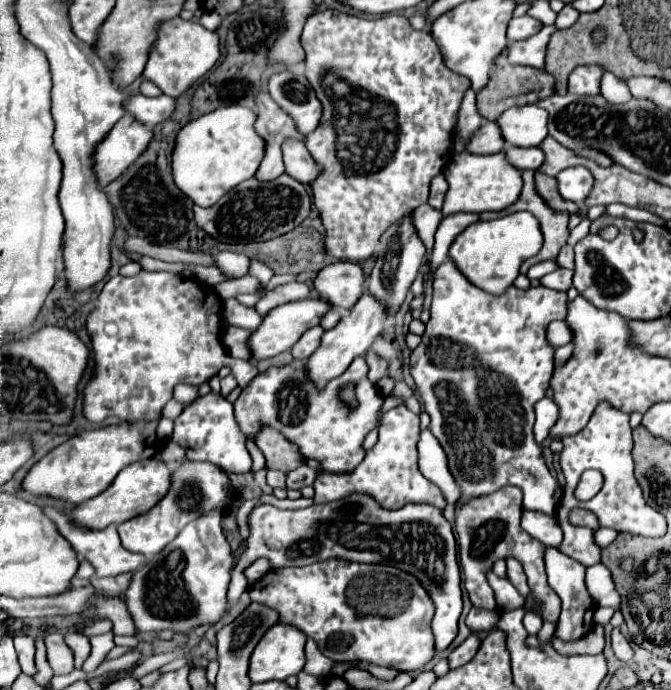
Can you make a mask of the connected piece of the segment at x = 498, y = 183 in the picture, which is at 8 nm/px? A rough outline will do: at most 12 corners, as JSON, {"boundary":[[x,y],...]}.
{"boundary":[[503,152],[451,156],[443,216],[503,210],[521,172]]}

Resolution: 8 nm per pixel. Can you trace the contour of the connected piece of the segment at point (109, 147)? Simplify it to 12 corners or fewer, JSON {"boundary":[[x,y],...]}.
{"boundary":[[123,116],[95,148],[103,188],[143,154],[151,130]]}

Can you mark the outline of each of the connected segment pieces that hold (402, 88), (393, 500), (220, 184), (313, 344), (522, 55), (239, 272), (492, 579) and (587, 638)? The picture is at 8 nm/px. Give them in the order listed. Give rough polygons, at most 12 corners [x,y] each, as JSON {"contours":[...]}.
{"contours":[[[407,18],[305,22],[335,260],[447,164],[465,76]],[[383,416],[351,474],[319,472],[313,502],[369,494],[381,508],[445,508],[417,468],[419,416]],[[223,106],[187,122],[175,186],[209,208],[251,178],[265,142],[255,112]],[[321,326],[309,330],[291,348],[293,358],[307,360],[319,348]],[[543,26],[527,40],[509,42],[505,62],[543,69],[549,36]],[[219,252],[217,268],[227,278],[249,274],[245,254]],[[492,570],[487,579],[497,607],[503,612],[525,605],[525,599],[507,578]],[[595,626],[575,642],[559,642],[561,654],[603,652],[603,626]]]}

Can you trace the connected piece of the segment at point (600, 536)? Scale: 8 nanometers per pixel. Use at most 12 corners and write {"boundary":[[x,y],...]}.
{"boundary":[[599,528],[593,536],[603,548],[615,540],[617,530]]}

